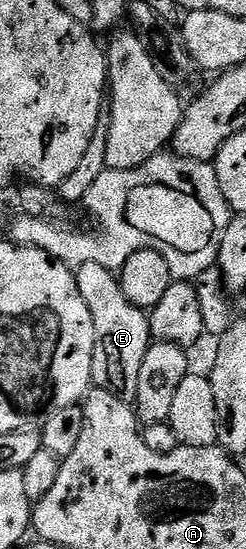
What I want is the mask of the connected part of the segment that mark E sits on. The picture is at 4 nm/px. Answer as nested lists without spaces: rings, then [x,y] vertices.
[[[78,264],[75,280],[77,289],[81,289],[81,297],[85,297],[85,305],[89,305],[93,313],[95,352],[91,377],[94,386],[122,399],[134,400],[137,393],[137,377],[141,377],[141,361],[145,361],[145,353],[153,342],[148,312],[133,305],[129,297],[125,297],[118,274],[105,269],[105,265]]]

